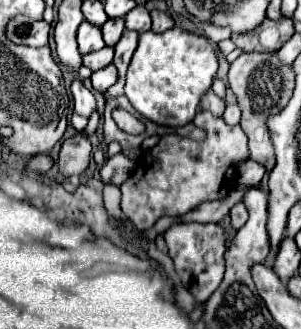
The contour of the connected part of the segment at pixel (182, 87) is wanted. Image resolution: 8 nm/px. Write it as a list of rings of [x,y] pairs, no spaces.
[[[172,27],[164,33],[146,31],[140,35],[138,49],[126,75],[124,93],[132,107],[158,125],[186,125],[198,111],[200,97],[212,85],[218,71],[218,53],[214,45],[196,33]]]

